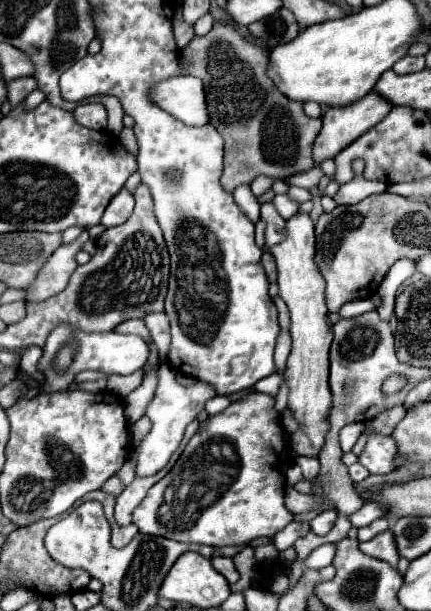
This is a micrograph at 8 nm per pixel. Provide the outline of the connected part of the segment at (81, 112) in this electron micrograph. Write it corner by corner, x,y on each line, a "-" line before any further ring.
83,103
75,111
75,121
87,129
103,131
107,127
107,111
101,103

